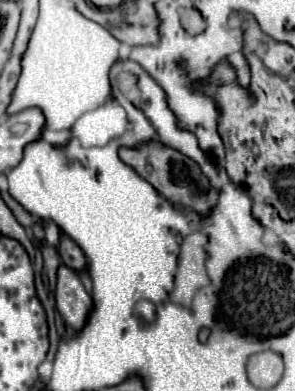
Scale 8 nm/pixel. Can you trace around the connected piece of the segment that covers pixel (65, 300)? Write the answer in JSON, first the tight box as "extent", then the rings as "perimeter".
{"extent":[56,265,92,329],"perimeter":[[[66,265],[58,267],[56,307],[72,329],[80,329],[86,321],[88,311],[92,309],[92,299],[86,293],[80,277],[76,275],[74,269],[70,269]]]}

